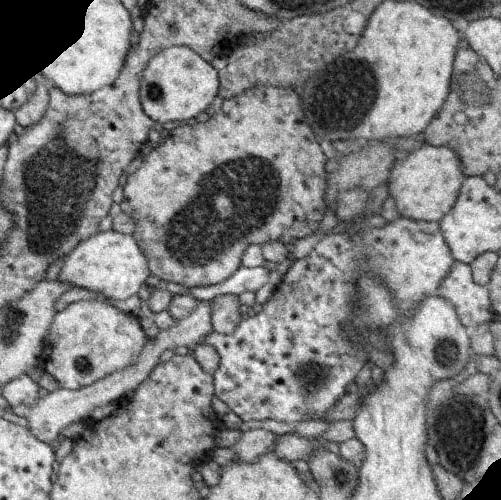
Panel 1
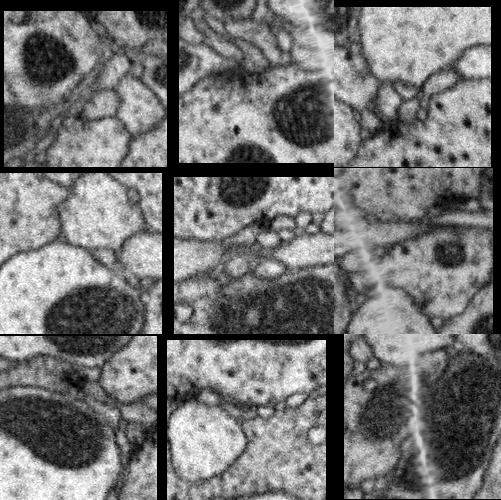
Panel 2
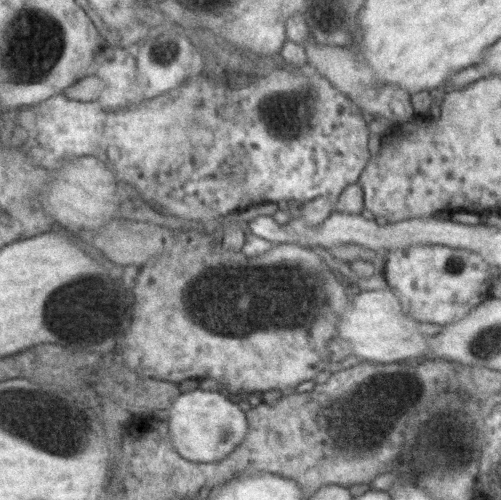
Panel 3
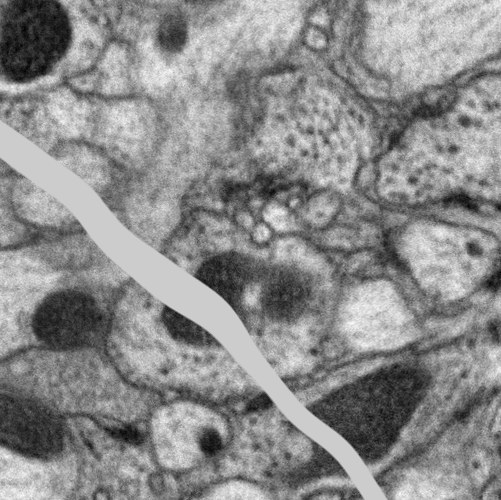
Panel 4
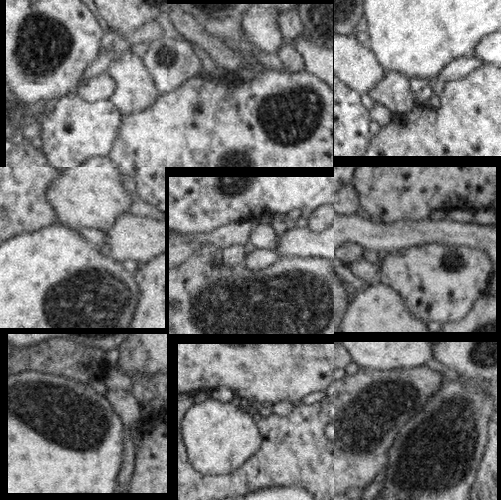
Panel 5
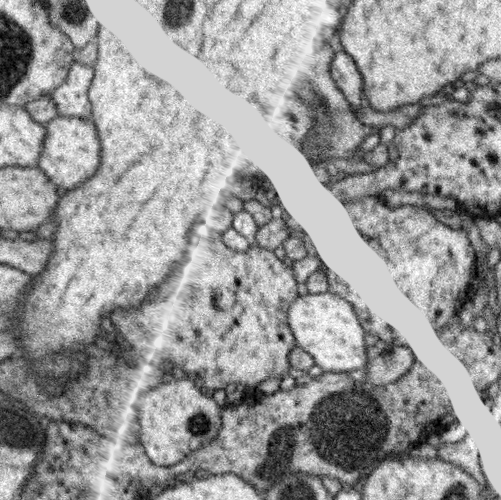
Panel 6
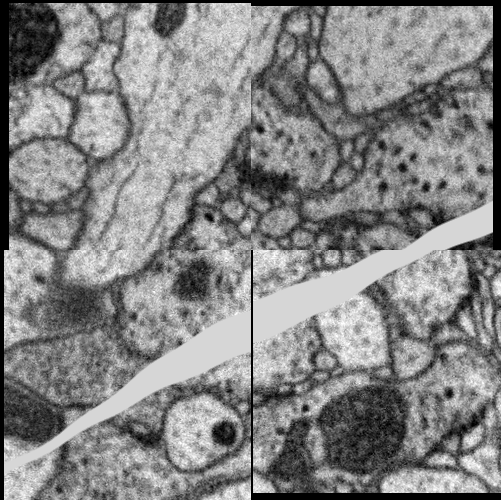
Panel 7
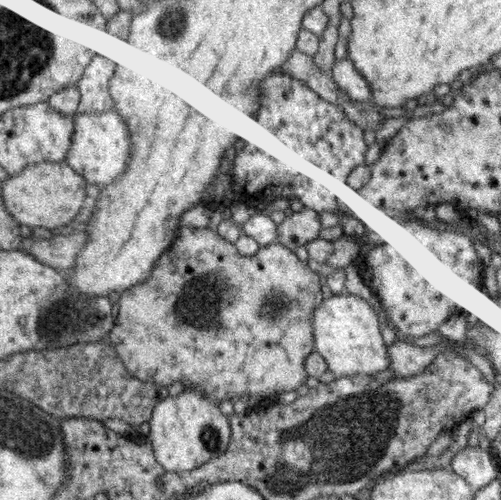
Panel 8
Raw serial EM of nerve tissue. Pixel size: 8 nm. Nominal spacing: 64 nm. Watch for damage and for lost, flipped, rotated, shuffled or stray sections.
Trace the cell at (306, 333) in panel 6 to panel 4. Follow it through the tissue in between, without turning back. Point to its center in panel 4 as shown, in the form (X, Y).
(369, 314)

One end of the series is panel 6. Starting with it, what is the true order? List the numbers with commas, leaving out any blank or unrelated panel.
6, 7, 8, 4, 1, 3, 5, 2

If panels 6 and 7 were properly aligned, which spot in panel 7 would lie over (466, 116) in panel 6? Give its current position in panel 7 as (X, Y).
(433, 126)

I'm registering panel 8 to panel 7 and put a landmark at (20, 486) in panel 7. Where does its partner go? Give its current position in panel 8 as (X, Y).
(9, 491)

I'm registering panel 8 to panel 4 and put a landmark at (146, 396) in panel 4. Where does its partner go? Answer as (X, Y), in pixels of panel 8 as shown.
(153, 392)

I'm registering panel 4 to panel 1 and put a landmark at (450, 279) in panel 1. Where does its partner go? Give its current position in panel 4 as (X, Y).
(122, 94)

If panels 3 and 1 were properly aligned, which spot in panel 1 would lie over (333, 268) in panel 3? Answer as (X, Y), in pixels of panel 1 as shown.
(175, 288)

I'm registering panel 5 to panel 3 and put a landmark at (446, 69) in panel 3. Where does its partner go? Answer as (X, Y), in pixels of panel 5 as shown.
(446, 58)

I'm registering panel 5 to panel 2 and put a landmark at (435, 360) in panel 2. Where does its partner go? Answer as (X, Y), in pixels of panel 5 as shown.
(423, 376)

